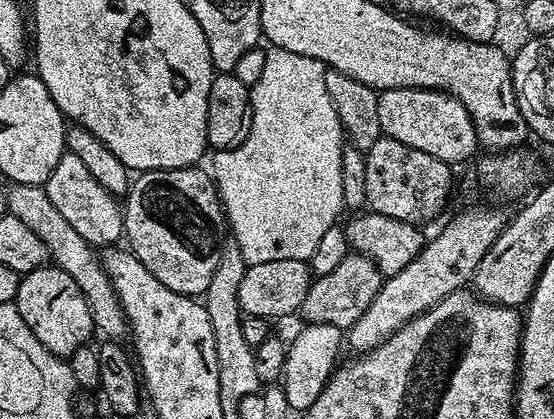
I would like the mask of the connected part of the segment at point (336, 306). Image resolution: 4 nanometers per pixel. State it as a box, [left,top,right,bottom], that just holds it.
[298,251,382,330]

